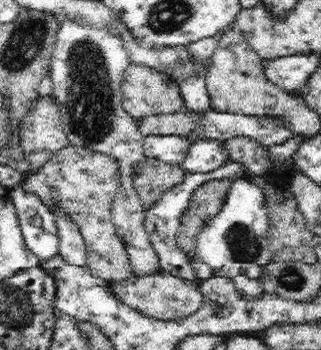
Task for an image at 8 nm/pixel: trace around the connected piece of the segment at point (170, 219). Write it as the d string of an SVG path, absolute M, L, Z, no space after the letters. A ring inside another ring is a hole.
M231 160L225 163L223 167L219 167L219 169L211 171L211 173L188 172L181 183L165 191L164 195L161 197L161 199L159 199L157 204L153 204L149 209L145 210L144 225L147 234L149 235L149 239L151 240L152 246L157 252L161 271L184 280L191 280L195 283L199 282L199 279L192 268L192 263L189 262L185 252L179 247L176 240L183 235L180 230L182 216L185 214L185 211L190 204L192 194L199 187L201 187L201 185L214 180L231 179L232 181L236 181L237 179L244 178L246 176L248 176L247 169L243 165L234 163Z

